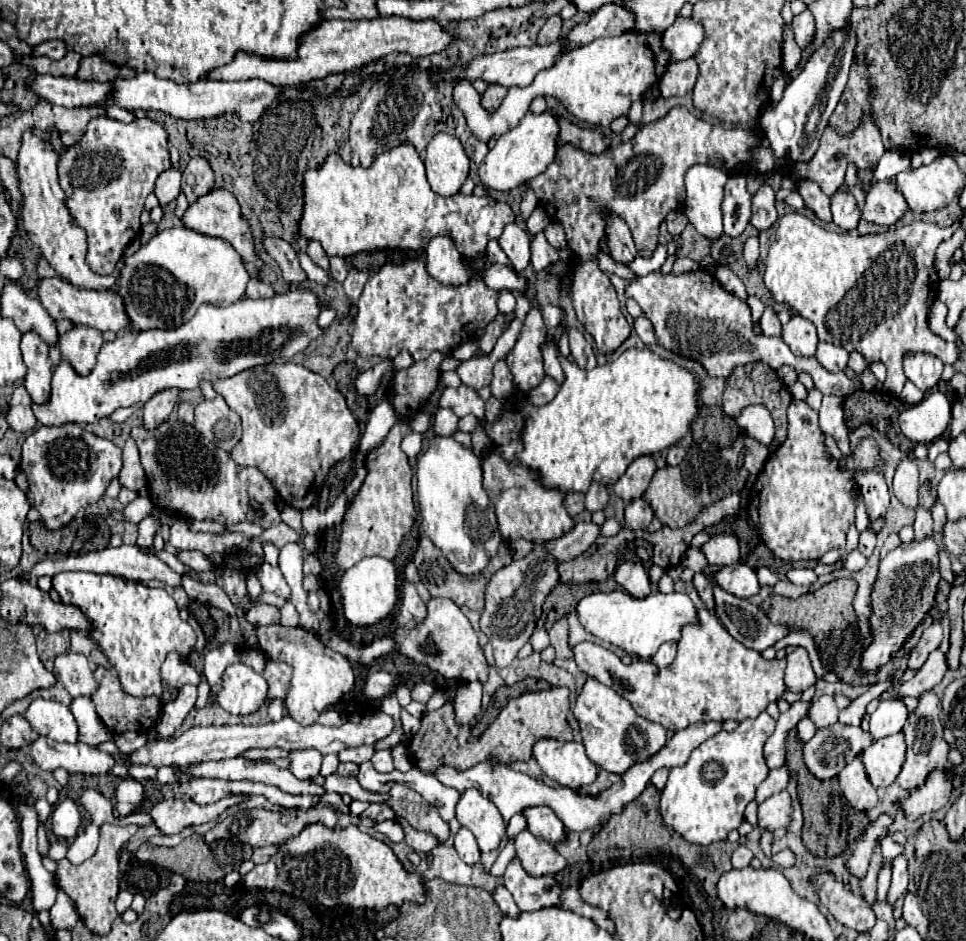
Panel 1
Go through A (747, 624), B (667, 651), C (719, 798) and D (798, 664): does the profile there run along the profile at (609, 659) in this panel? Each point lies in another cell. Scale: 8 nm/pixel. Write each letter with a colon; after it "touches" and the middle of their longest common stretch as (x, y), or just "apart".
A: touches (735, 638)
B: touches (670, 663)
C: touches (752, 717)
D: touches (783, 674)

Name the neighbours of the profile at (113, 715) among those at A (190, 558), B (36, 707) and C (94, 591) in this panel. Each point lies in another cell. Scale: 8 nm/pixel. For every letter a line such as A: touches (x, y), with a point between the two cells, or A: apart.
A: apart
B: apart
C: touches (127, 692)

